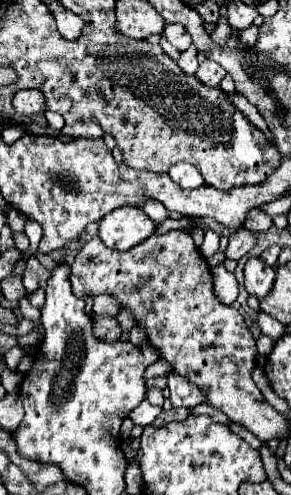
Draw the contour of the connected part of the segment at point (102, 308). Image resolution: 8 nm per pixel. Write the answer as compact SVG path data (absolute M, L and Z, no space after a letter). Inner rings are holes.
M106 294L94 298L94 314L96 316L116 316L120 312L120 304Z

